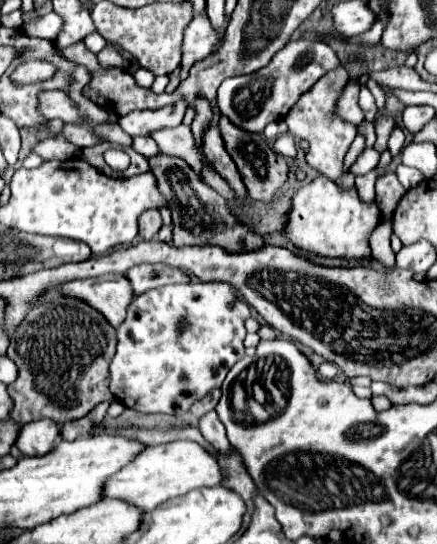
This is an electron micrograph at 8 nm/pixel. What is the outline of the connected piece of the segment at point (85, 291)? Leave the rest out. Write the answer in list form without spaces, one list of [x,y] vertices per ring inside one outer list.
[[[102,275],[92,279],[76,279],[64,285],[62,295],[78,297],[100,311],[112,327],[126,319],[126,309],[134,299],[134,291],[126,275]]]

